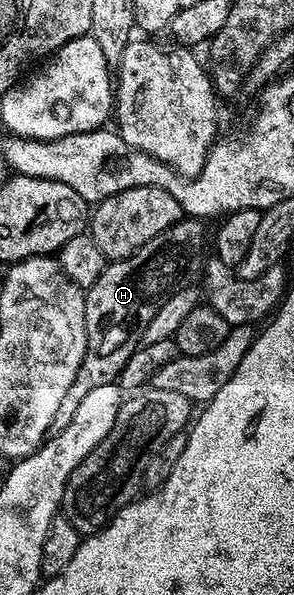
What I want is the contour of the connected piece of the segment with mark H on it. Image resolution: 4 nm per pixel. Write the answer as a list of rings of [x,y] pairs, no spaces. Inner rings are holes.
[[[199,218],[178,220],[169,226],[169,230],[145,242],[145,246],[129,258],[110,261],[103,269],[101,278],[86,289],[83,301],[87,349],[77,370],[77,378],[73,378],[73,386],[69,386],[69,394],[65,394],[61,401],[61,410],[57,410],[56,429],[69,426],[73,410],[77,410],[77,402],[83,401],[89,390],[118,381],[125,362],[129,362],[129,354],[133,354],[140,343],[141,329],[147,325],[149,318],[157,314],[168,296],[190,281],[187,280],[190,276],[198,274],[203,264],[203,244],[199,241],[203,236],[203,224],[204,221]]]

